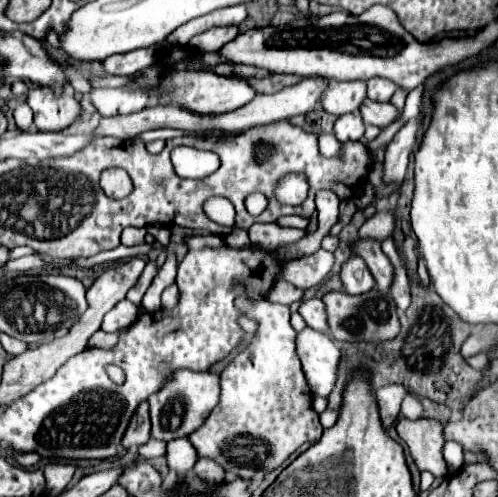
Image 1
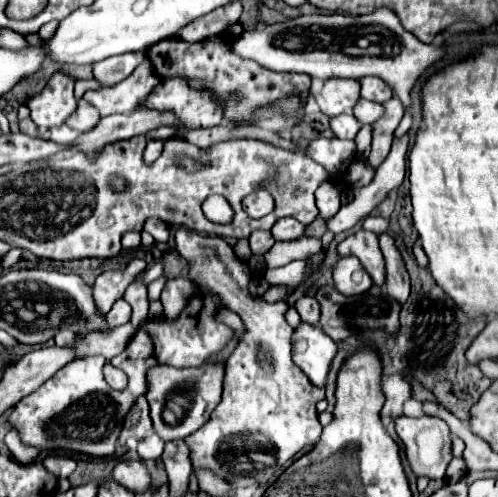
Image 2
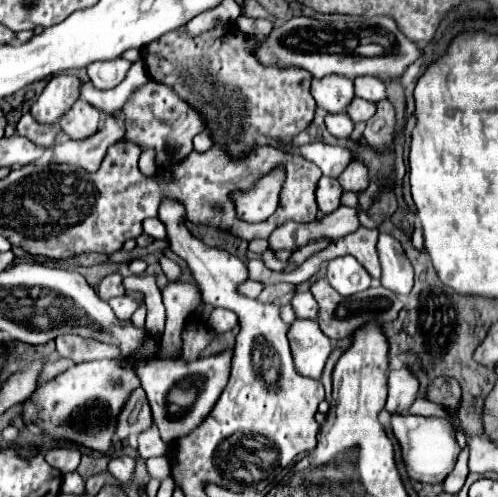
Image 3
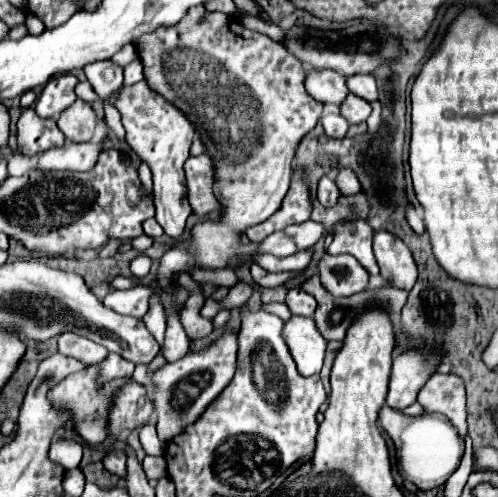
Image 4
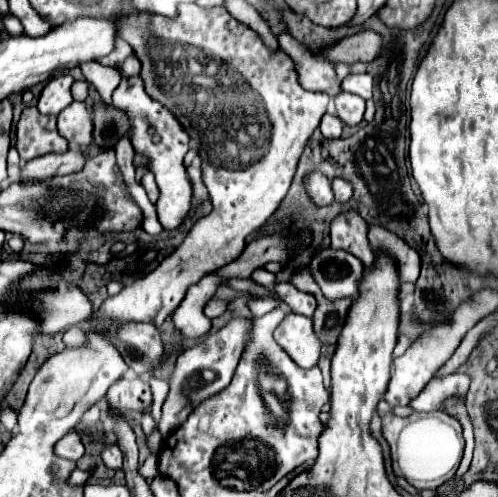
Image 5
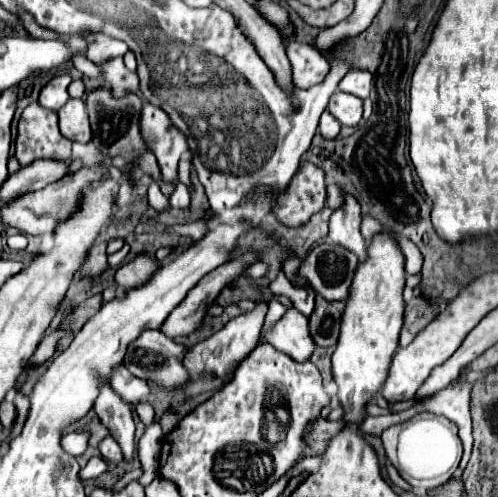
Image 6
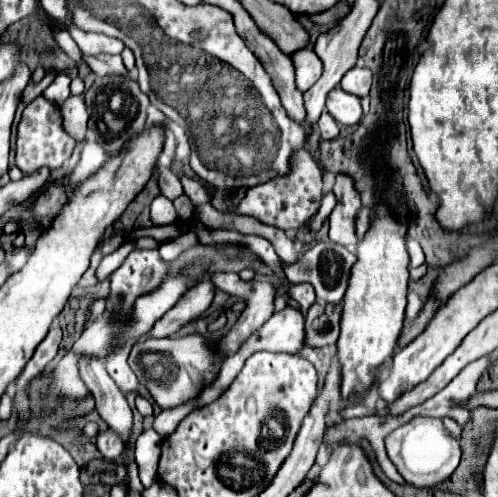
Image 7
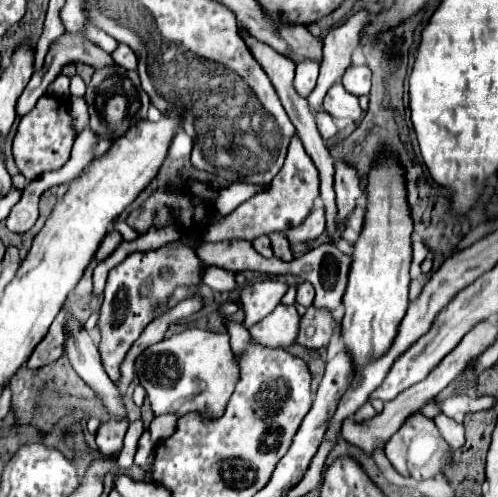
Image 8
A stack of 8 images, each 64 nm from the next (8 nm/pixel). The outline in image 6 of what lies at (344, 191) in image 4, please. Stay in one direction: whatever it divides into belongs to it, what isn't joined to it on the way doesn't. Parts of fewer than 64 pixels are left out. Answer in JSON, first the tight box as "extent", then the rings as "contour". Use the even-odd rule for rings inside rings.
{"extent":[326,184,342,210],"contour":[[[332,184],[332,186],[328,186],[326,208],[330,208],[330,210],[336,210],[336,208],[340,206],[340,202],[342,202],[342,190],[340,190],[340,186],[338,186],[338,184]]]}

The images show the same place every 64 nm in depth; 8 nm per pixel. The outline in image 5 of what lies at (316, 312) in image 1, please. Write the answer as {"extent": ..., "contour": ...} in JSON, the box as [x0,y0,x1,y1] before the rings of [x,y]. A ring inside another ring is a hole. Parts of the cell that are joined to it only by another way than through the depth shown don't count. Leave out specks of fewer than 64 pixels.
{"extent":[274,282,316,316],"contour":[[[276,282],[274,284],[276,294],[290,306],[292,312],[296,314],[304,314],[304,316],[312,316],[316,310],[316,300],[312,294],[300,292],[296,290],[290,282]]]}

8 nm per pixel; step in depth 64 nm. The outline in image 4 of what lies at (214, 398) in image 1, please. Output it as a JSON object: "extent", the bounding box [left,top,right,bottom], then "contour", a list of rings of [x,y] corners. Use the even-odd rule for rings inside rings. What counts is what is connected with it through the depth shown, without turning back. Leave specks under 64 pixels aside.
{"extent":[134,330,238,442],"contour":[[[226,330],[220,338],[216,338],[212,344],[204,346],[202,350],[190,350],[184,358],[164,364],[154,374],[148,372],[148,366],[136,366],[134,380],[148,386],[148,392],[154,400],[154,408],[158,412],[158,438],[162,442],[172,440],[172,436],[180,434],[192,420],[208,408],[208,404],[228,386],[228,382],[234,376],[236,368],[236,356],[238,356],[238,332]]]}

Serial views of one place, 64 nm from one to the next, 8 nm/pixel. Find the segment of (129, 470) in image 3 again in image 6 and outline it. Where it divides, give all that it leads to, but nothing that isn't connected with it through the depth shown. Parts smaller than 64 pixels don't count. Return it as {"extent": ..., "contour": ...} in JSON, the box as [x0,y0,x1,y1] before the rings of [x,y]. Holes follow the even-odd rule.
{"extent":[98,436,122,464],"contour":[[[106,436],[106,438],[98,444],[98,450],[100,450],[102,458],[106,458],[108,462],[118,464],[118,462],[122,460],[122,450],[120,450],[120,446],[116,444],[116,440],[114,440],[112,436]]]}

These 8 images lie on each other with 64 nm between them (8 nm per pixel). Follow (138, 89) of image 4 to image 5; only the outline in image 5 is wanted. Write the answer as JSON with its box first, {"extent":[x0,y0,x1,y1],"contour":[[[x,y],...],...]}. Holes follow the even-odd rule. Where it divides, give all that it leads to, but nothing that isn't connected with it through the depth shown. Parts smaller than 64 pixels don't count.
{"extent":[112,66,192,230],"contour":[[[114,66],[114,68],[120,72],[120,84],[112,94],[112,104],[116,108],[128,112],[128,116],[132,120],[132,132],[130,132],[132,146],[136,148],[136,152],[150,158],[150,170],[154,172],[158,188],[160,188],[160,200],[156,204],[160,224],[166,230],[174,230],[182,224],[184,216],[190,210],[192,184],[190,184],[186,170],[182,166],[182,160],[184,160],[186,152],[190,150],[190,138],[188,138],[188,134],[184,134],[184,128],[172,116],[170,110],[166,110],[160,102],[148,98],[148,94],[144,92],[144,84],[142,84],[140,76],[128,78],[128,76],[124,76],[120,66]]]}

